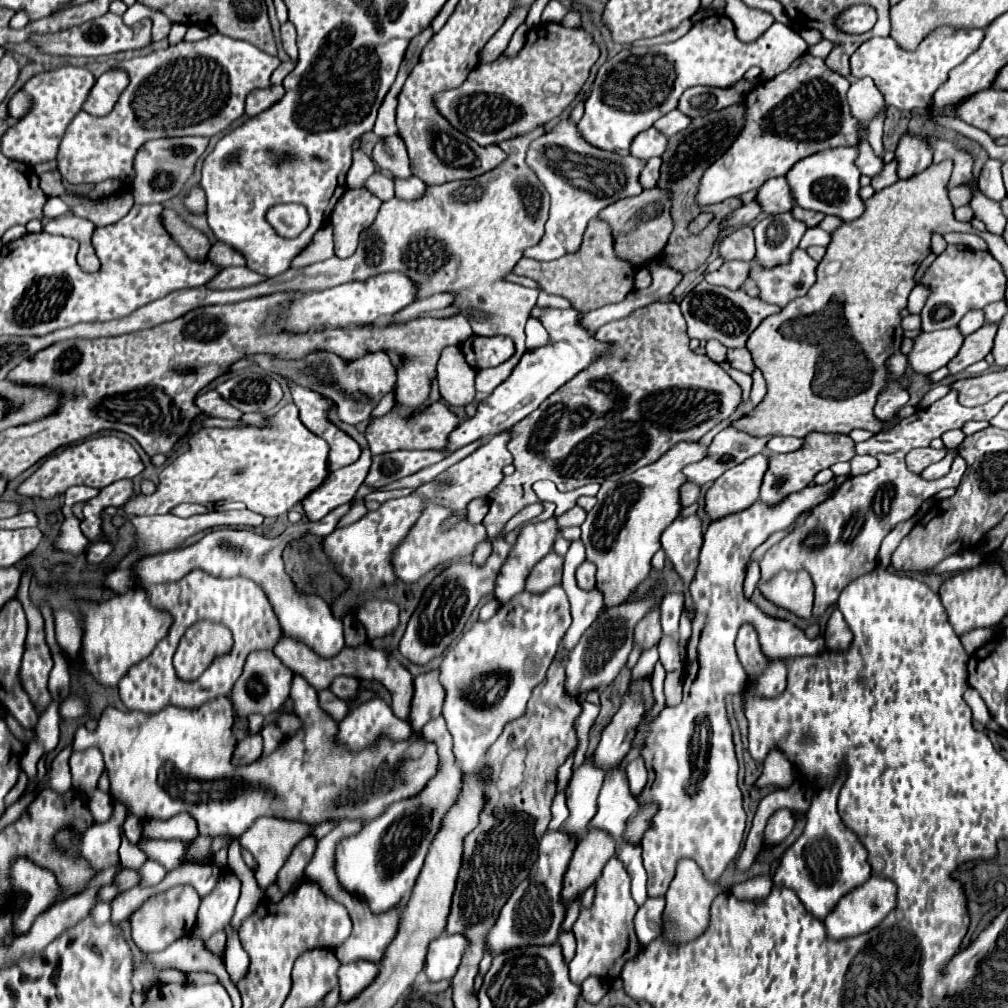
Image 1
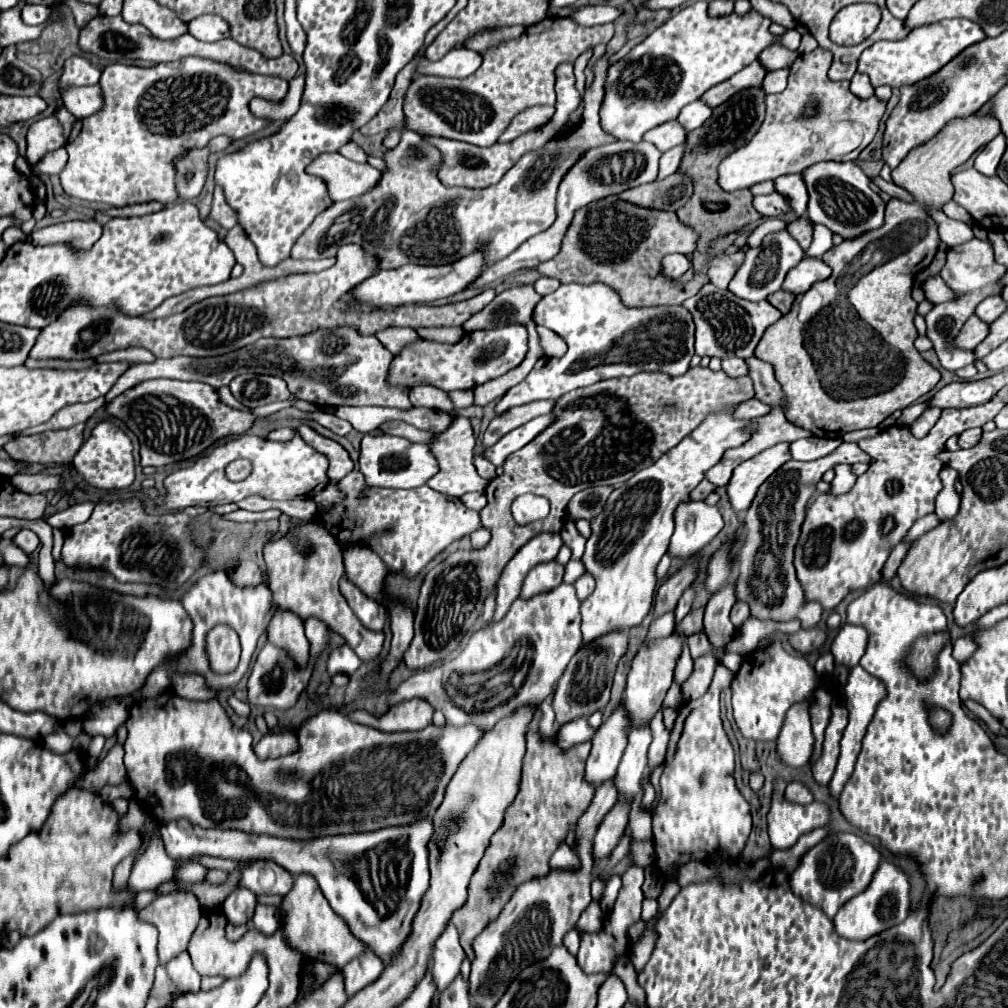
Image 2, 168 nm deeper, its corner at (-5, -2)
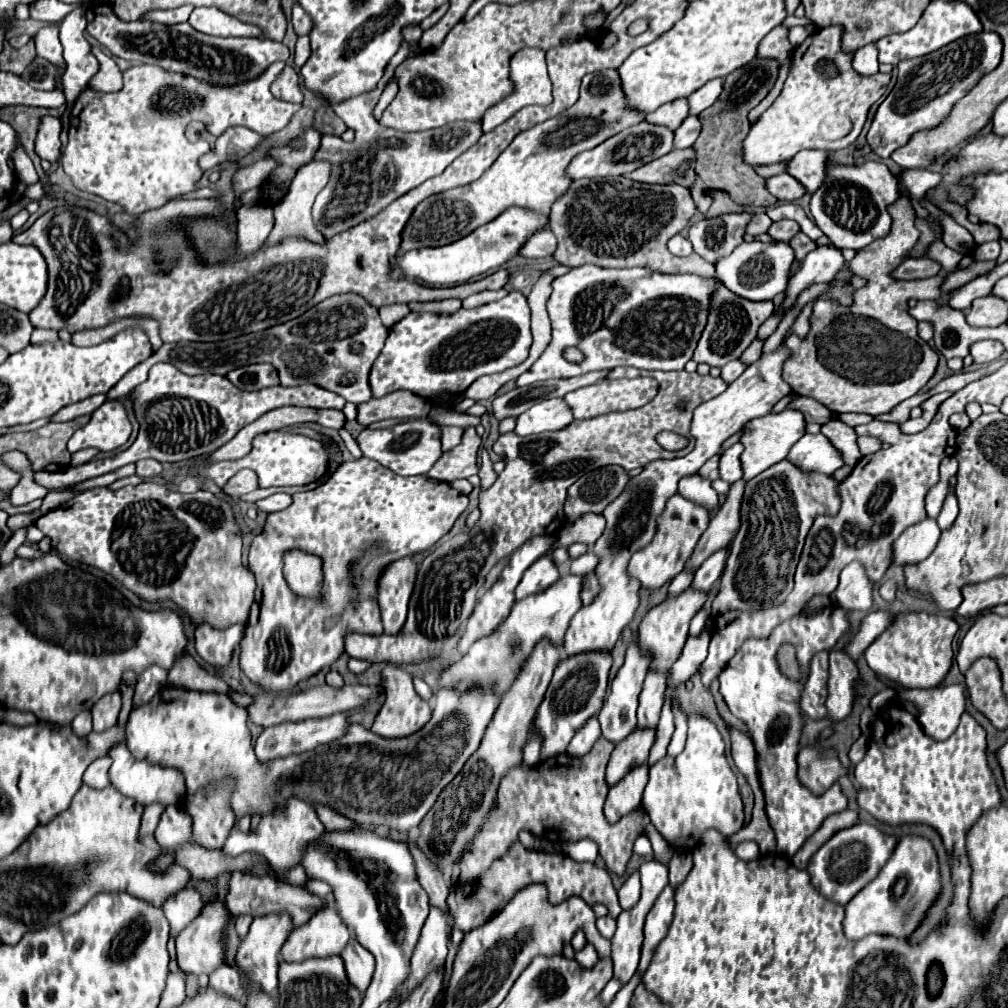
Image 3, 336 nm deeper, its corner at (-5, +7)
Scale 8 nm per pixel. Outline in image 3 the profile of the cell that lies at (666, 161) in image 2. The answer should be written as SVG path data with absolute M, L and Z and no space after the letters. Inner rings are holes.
M688 115L684 119L684 123L674 131L674 149L686 149L686 147L692 147L692 143L696 141L698 133L700 133L700 121L698 117L692 117Z

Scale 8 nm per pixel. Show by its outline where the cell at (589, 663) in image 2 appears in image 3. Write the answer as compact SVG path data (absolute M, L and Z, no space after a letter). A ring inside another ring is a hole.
M578 653L576 657L566 657L558 663L550 687L546 691L546 697L532 723L532 731L544 737L542 761L566 753L566 747L574 737L574 733L584 725L588 717L596 715L602 709L610 667L612 667L612 653Z

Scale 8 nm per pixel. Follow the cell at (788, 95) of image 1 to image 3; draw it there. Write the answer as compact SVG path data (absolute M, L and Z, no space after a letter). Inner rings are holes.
M834 25L818 29L800 47L794 49L792 67L780 97L774 101L770 109L766 109L760 115L760 119L752 125L748 137L742 143L744 163L752 167L774 165L792 159L802 149L824 149L828 153L834 153L856 141L866 123L868 109L884 95L890 83L890 75L888 73L876 73L870 77L858 75L850 65L852 55L840 49L840 33L842 29ZM876 77L882 77L882 83ZM830 113L842 113L852 119L854 127L848 137L838 141L826 141L818 135L822 119Z

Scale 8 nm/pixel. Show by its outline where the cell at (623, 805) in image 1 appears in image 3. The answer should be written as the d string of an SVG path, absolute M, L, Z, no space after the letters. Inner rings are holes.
M648 671L644 689L640 693L640 707L638 707L638 727L654 729L660 719L660 709L664 703L664 689L666 677L656 671Z

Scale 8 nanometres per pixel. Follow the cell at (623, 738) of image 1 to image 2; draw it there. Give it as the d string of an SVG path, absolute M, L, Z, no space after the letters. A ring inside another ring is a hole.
M670 634L662 640L644 640L632 660L632 668L628 674L628 684L624 692L624 706L628 706L628 712L632 714L632 726L636 722L650 722L652 716L662 708L664 696L672 684L676 662L682 654L682 648L686 644L684 636Z

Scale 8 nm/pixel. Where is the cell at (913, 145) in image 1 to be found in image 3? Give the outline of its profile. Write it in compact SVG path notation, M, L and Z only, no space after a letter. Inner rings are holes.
M976 33L952 41L936 53L908 59L898 65L898 81L892 93L880 103L868 131L868 143L878 157L890 157L898 147L906 145L916 131L934 127L942 121L952 105L962 99L986 73L998 67L1002 41L998 33Z

